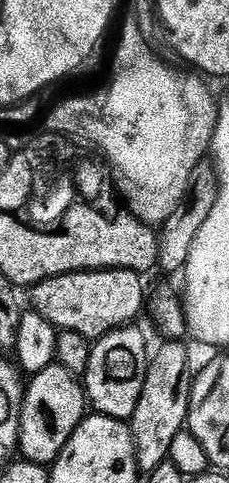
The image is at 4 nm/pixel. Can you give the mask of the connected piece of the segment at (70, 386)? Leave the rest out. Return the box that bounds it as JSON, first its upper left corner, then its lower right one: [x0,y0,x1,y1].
[18,366,88,467]

